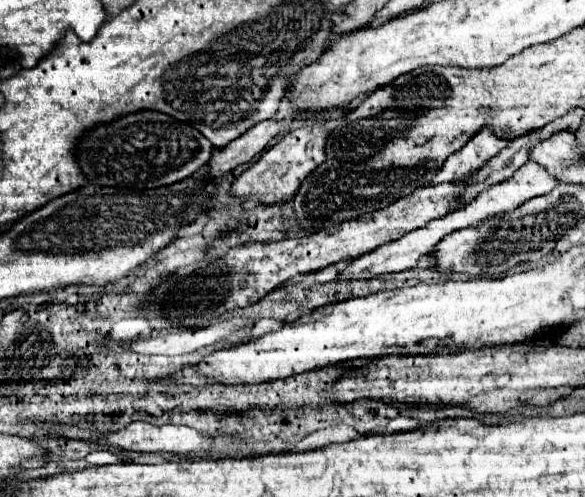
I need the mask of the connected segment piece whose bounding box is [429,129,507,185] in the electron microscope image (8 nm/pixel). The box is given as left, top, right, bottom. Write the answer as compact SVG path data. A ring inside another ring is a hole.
M483 129L465 145L465 149L449 155L439 169L439 173L429 181L429 185L439 183L453 183L453 181L465 181L471 173L479 171L491 157L495 157L501 149L507 147L507 141L501 141L499 137L493 137L489 129Z

